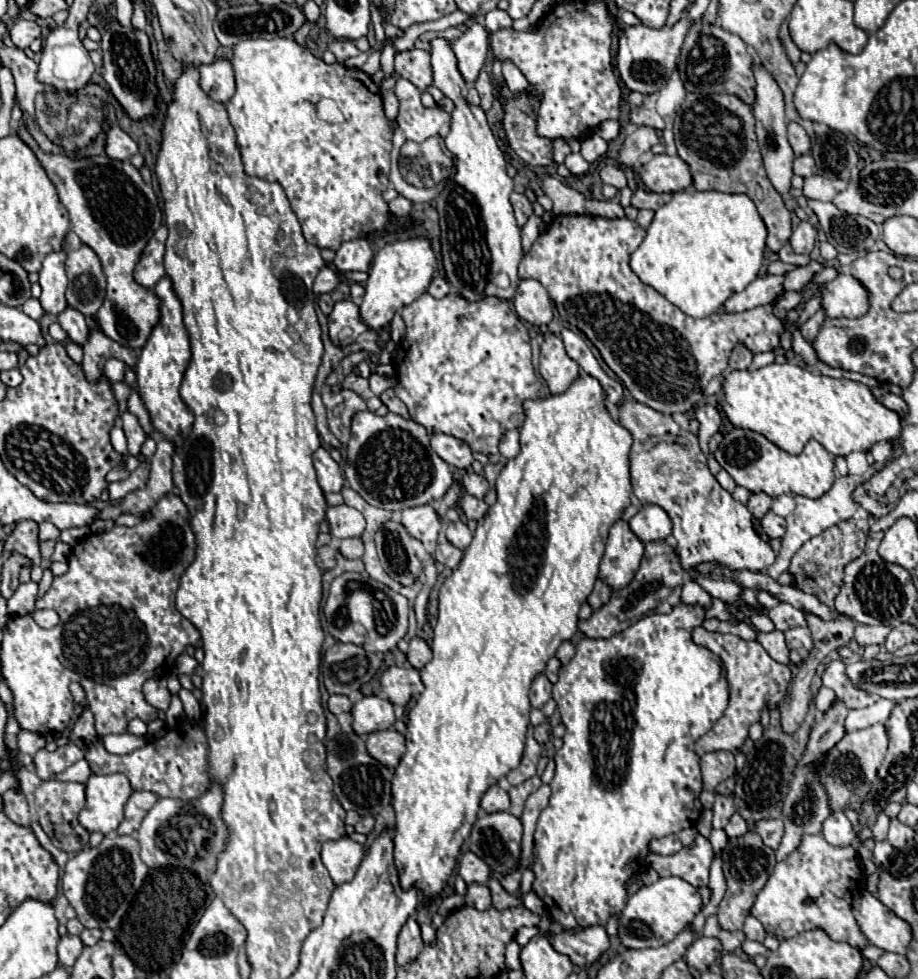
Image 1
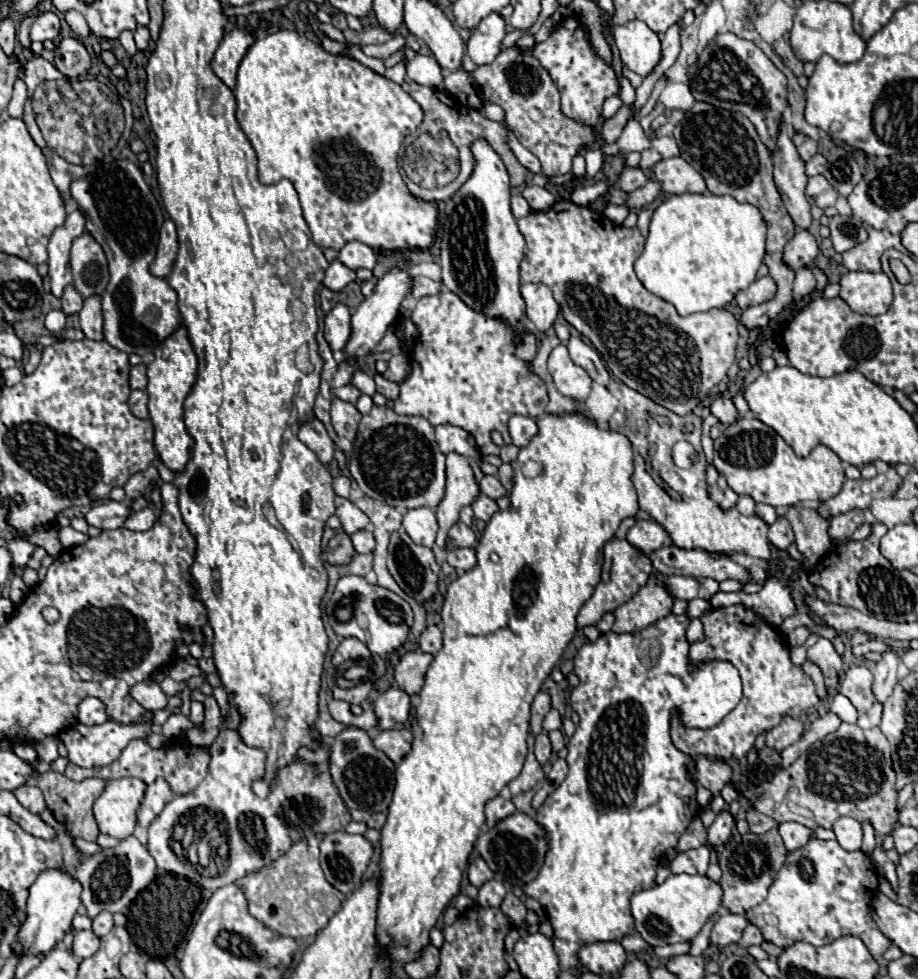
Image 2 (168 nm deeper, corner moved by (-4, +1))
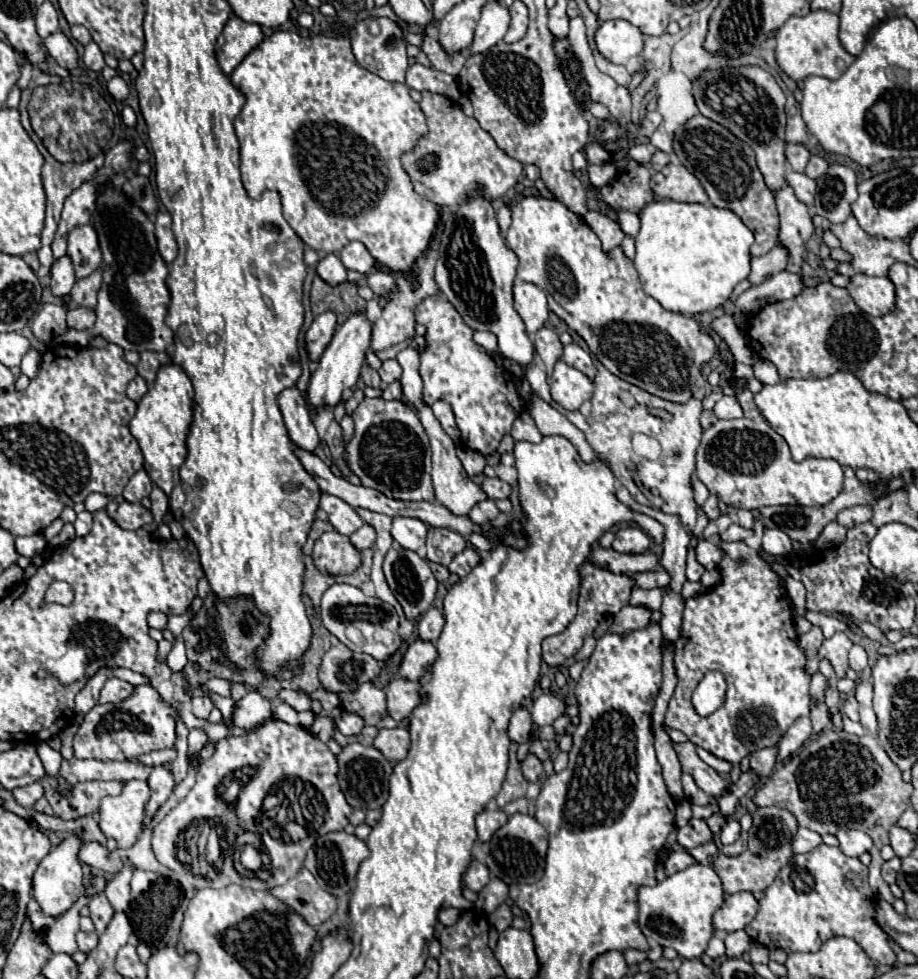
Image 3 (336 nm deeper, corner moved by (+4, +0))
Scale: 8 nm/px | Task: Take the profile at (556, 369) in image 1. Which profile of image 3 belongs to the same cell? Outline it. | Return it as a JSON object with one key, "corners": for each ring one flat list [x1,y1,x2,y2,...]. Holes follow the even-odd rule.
{"corners":[[557,361,551,375,551,395,563,409,579,409,593,395,593,383,581,371,569,367,565,361]]}

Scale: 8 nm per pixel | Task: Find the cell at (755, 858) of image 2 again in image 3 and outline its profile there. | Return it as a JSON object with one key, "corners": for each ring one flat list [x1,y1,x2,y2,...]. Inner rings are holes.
{"corners":[[761,807,753,811,753,827,749,831,749,845,747,851,735,857,727,857,723,853,717,855,713,861,713,869,719,875,723,883,723,891,727,895,739,893,739,891,749,891,755,895,761,895,777,877,779,869,793,857,791,853,791,837,797,831,797,819,779,807]]}

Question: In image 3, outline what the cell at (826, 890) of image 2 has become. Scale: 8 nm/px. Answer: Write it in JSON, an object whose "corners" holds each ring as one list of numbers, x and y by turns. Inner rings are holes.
{"corners":[[821,843,809,853,793,855,757,901,759,913,745,931,763,947,777,947,785,953,819,951,829,937,843,935,855,939,873,961,895,963,893,943,873,919,875,899,867,883,867,867,859,859,843,855,839,847]]}

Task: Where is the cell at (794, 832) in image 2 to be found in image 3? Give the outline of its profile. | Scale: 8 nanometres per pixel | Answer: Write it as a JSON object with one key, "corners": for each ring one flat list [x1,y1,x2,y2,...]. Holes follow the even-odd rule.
{"corners":[[799,827,793,841,791,841,791,849,793,849,793,853,807,853,807,851,815,849,819,843,821,843,819,833,805,829,805,827]]}

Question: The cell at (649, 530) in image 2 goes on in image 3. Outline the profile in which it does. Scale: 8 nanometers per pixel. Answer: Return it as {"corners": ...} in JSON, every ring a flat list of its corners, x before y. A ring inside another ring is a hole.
{"corners":[[621,525,615,531,613,549,619,553,643,553,649,549,649,535,637,525]]}

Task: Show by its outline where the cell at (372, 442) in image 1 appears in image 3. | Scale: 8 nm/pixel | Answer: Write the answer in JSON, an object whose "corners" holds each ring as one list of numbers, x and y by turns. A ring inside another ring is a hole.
{"corners":[[365,397,353,411,355,431,345,445,347,467,361,479,361,485,401,501,435,501,431,485,431,447,415,411,403,401]]}

